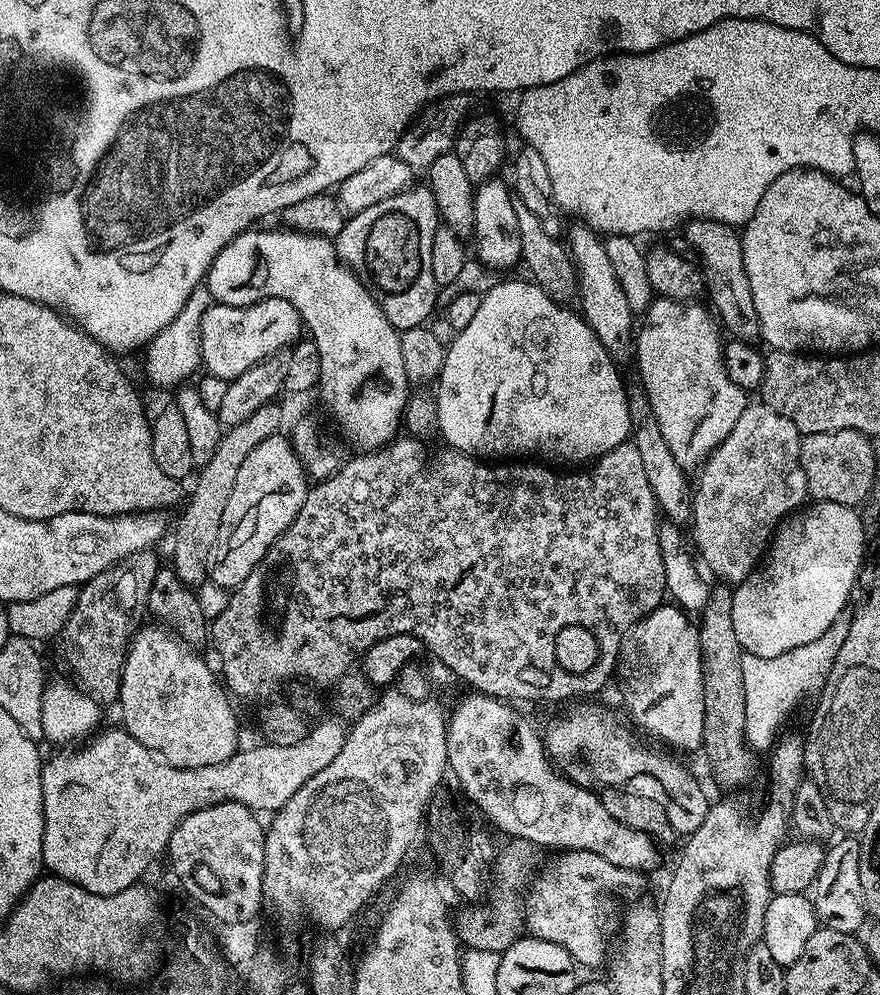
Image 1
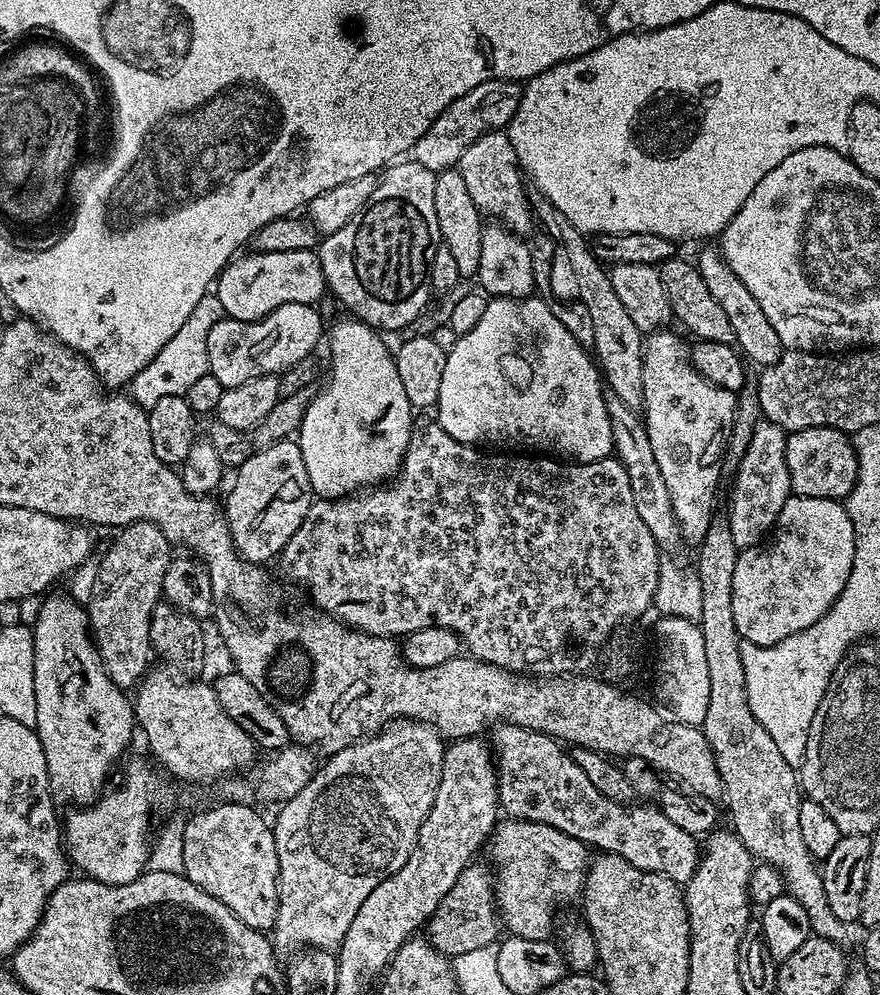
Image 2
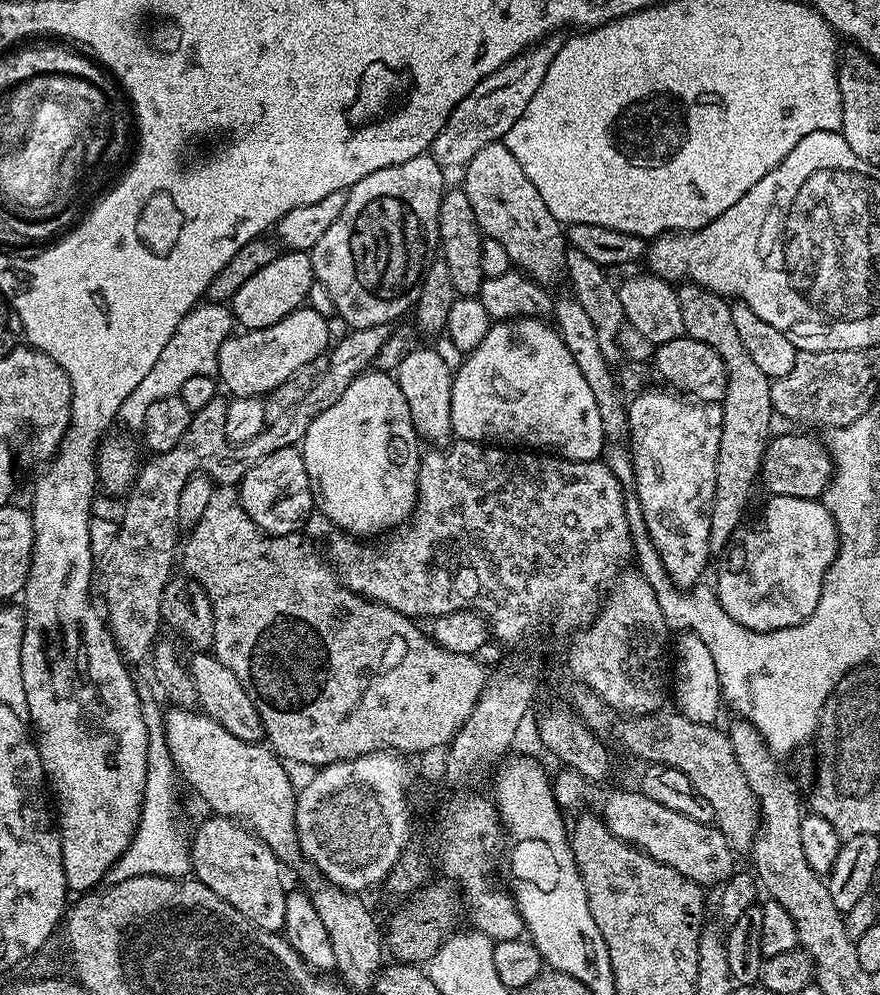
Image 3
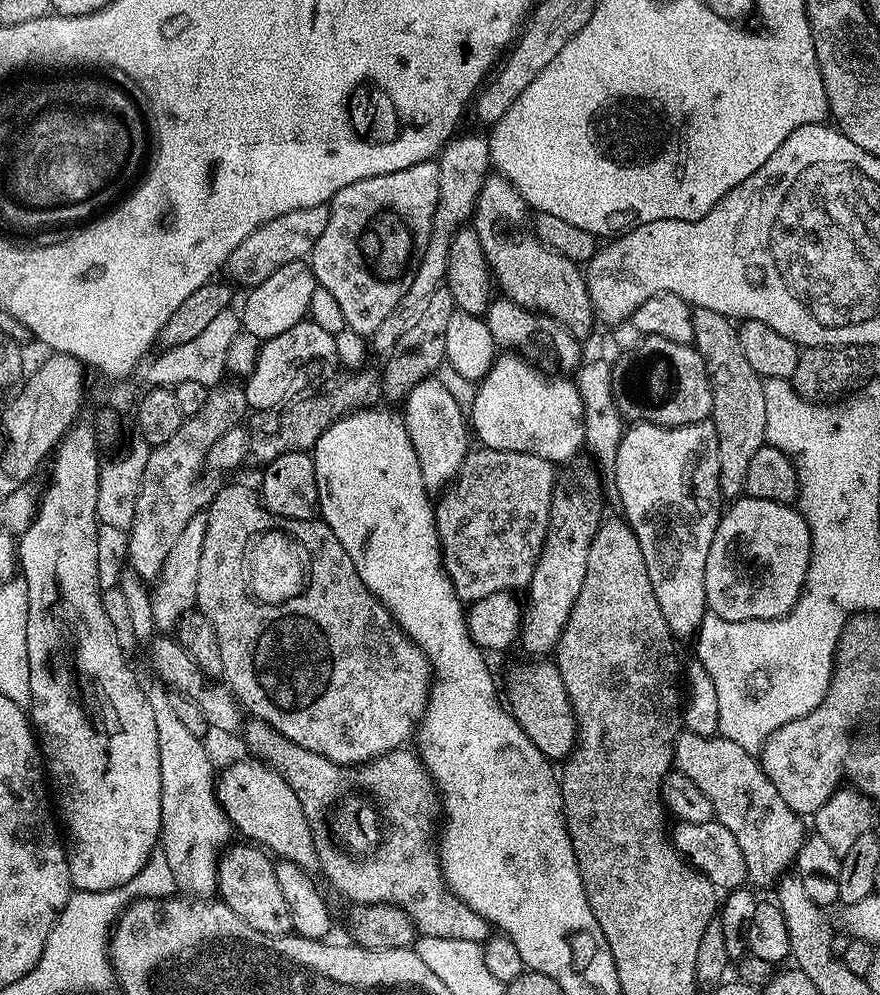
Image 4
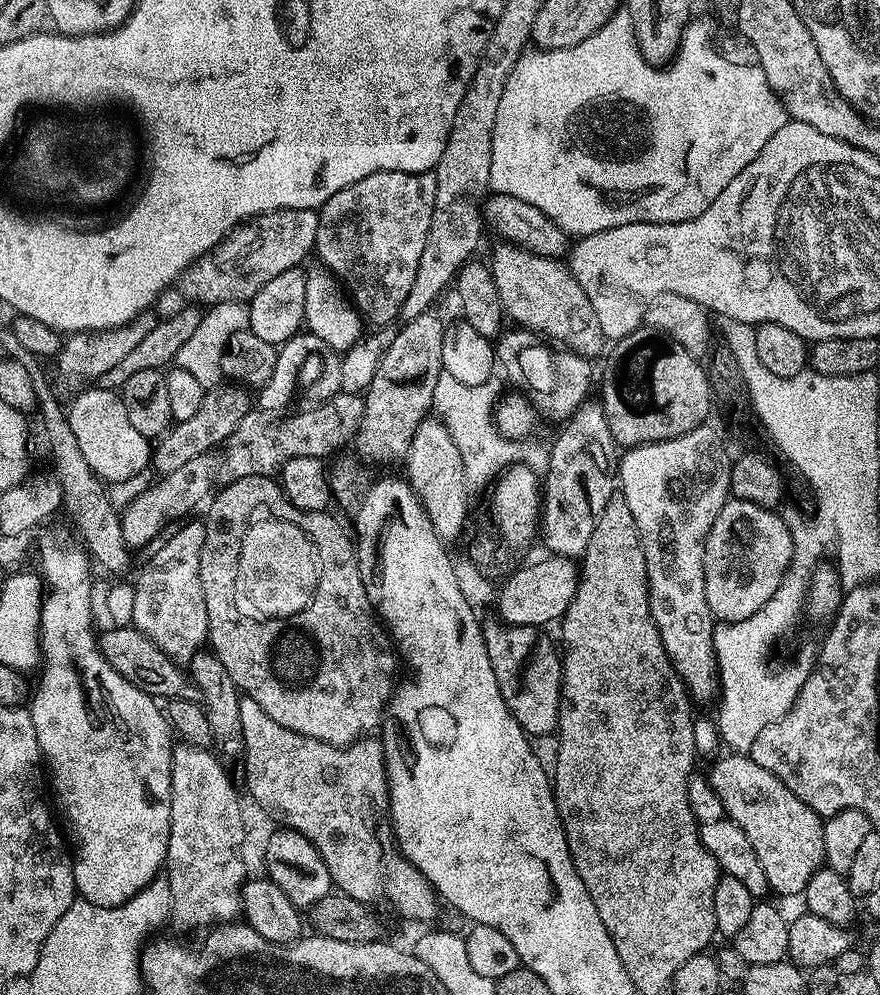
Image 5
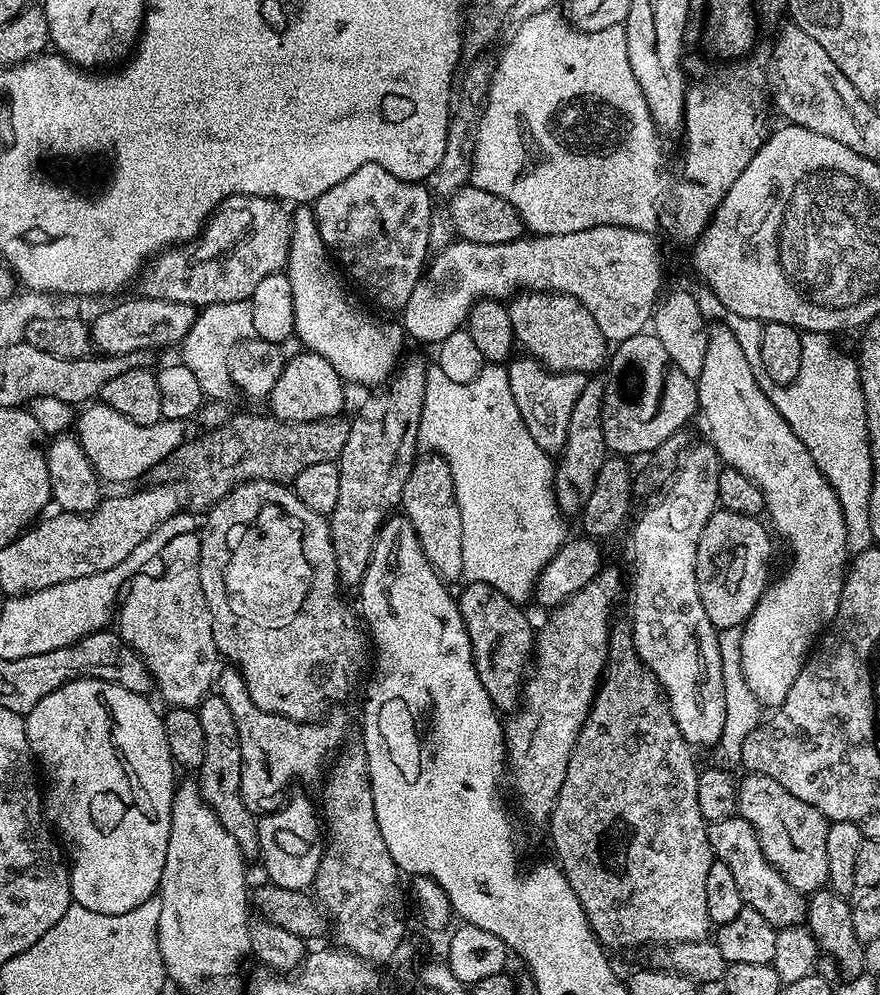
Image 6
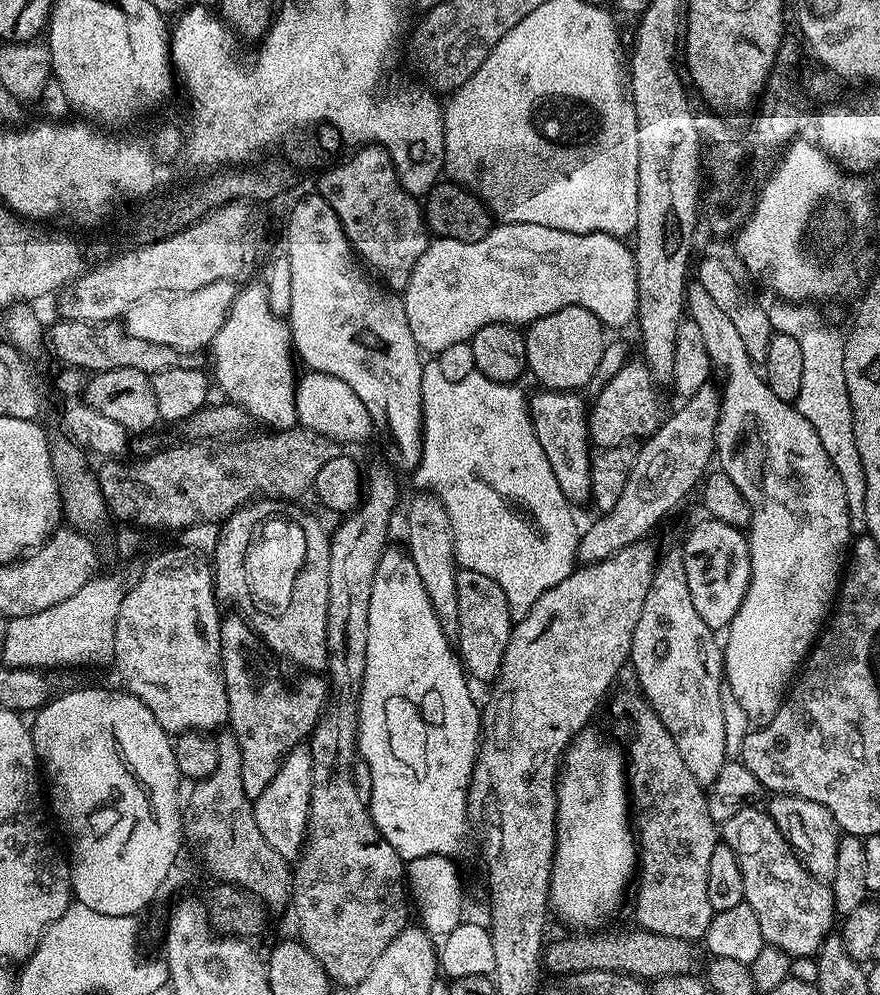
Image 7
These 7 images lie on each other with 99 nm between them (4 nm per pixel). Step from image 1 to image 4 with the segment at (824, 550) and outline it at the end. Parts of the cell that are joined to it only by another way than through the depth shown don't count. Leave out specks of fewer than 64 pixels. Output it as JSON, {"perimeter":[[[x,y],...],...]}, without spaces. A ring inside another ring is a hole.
{"perimeter":[[[744,494],[733,499],[732,504],[723,509],[720,521],[714,534],[714,542],[710,542],[710,554],[706,554],[706,602],[708,612],[718,618],[726,618],[730,622],[746,622],[747,620],[777,620],[780,616],[791,612],[798,602],[798,598],[804,592],[804,583],[808,580],[808,567],[812,557],[812,531],[806,522],[804,515],[800,513],[799,507],[792,504],[779,504],[762,498]]]}

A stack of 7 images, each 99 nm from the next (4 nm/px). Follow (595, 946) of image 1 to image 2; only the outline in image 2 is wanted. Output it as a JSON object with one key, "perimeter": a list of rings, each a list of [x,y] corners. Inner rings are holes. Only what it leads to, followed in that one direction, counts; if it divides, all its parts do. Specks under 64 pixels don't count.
{"perimeter":[[[504,818],[493,828],[486,852],[492,855],[493,865],[491,864],[491,867],[494,869],[496,911],[500,913],[503,927],[518,938],[549,939],[553,935],[551,933],[552,923],[556,920],[556,911],[563,904],[570,903],[575,896],[577,899],[583,893],[584,876],[588,872],[590,863],[588,845],[578,838],[562,834],[562,830],[555,829],[554,826],[528,820]]]}

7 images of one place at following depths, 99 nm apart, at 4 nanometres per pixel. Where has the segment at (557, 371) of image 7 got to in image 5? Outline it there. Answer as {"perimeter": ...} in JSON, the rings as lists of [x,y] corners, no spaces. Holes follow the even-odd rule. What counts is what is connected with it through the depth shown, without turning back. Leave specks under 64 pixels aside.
{"perimeter":[[[497,243],[492,248],[490,267],[505,317],[529,328],[524,329],[529,333],[541,332],[549,336],[544,337],[549,341],[557,340],[552,342],[569,352],[589,358],[595,358],[600,351],[601,355],[605,351],[606,341],[602,326],[598,323],[598,314],[594,314],[594,306],[590,306],[590,298],[586,298],[586,290],[582,290],[578,278],[574,278],[571,267],[551,256],[528,252],[517,244]]]}

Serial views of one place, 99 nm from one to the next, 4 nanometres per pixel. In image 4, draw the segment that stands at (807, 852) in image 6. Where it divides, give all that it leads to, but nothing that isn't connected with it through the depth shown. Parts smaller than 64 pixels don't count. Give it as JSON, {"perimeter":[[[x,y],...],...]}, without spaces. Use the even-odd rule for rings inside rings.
{"perimeter":[[[684,730],[676,737],[674,764],[678,771],[686,774],[686,778],[690,778],[690,782],[694,782],[694,786],[698,786],[698,790],[702,790],[702,794],[706,794],[706,798],[710,798],[715,820],[722,826],[726,826],[730,834],[734,834],[742,850],[742,858],[746,858],[747,883],[757,889],[775,889],[780,877],[796,863],[798,850],[806,839],[805,821],[794,810],[790,810],[786,802],[782,802],[782,794],[774,790],[774,782],[770,782],[770,778],[764,773],[759,759],[753,753],[742,750],[738,742],[730,742],[725,736],[719,734],[699,736]]]}

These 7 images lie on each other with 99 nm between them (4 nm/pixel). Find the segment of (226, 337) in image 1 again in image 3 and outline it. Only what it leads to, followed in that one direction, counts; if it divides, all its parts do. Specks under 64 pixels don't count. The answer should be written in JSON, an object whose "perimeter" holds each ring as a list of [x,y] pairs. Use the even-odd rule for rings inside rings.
{"perimeter":[[[301,306],[285,311],[281,320],[273,319],[265,323],[262,328],[250,328],[239,334],[229,336],[226,342],[222,342],[222,350],[218,350],[218,380],[232,391],[233,397],[259,396],[274,391],[276,387],[282,386],[287,380],[291,380],[298,371],[307,369],[311,360],[316,360],[325,355],[330,348],[328,340],[329,317],[318,314],[311,306]]]}

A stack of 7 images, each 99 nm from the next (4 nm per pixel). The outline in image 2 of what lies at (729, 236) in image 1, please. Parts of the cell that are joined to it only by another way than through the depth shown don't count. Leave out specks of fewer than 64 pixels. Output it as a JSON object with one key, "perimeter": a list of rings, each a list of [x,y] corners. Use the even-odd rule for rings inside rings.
{"perimeter":[[[719,247],[702,249],[698,267],[706,286],[710,286],[710,294],[714,294],[714,299],[718,301],[718,306],[722,306],[722,311],[734,329],[735,347],[739,348],[753,365],[756,363],[767,366],[778,362],[778,358],[786,350],[782,338],[778,338],[778,330],[770,326],[762,306],[758,306],[758,298],[754,298],[754,294],[746,290],[746,282],[742,282],[742,278],[738,278],[738,274],[725,262],[723,251]]]}

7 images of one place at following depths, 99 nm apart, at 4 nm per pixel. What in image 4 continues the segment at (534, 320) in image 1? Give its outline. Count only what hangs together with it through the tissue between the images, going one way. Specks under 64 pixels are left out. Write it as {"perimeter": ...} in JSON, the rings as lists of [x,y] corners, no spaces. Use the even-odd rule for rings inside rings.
{"perimeter":[[[520,354],[497,355],[487,374],[476,384],[476,393],[470,405],[470,428],[483,447],[507,452],[525,452],[559,462],[574,455],[580,447],[585,447],[582,398],[579,396],[575,379],[563,380],[560,376],[547,376],[542,369],[535,368],[528,360],[531,359]]]}

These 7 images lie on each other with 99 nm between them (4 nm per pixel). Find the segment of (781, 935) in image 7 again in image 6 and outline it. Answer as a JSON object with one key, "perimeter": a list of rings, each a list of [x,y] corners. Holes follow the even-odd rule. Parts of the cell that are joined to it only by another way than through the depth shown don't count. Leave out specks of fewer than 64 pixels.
{"perimeter":[[[737,814],[730,818],[711,821],[708,826],[708,841],[713,857],[730,866],[747,907],[758,910],[758,914],[762,914],[762,918],[766,918],[766,922],[770,922],[777,930],[794,928],[805,923],[808,914],[805,893],[794,890],[794,886],[790,886],[786,878],[782,878],[778,870],[774,870],[766,854],[762,854],[762,846],[758,842],[754,826],[750,826],[746,818]]]}

